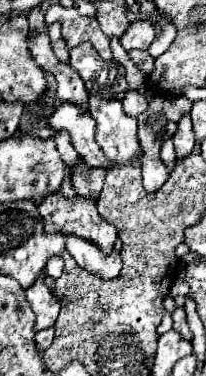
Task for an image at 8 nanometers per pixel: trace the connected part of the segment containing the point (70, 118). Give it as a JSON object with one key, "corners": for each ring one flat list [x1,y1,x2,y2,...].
{"corners":[[61,102,53,116,49,118,49,124,55,130,67,130,71,136,71,142,75,150,81,154,87,166,93,168,113,168,115,164,105,158,103,150,99,148,95,140,95,120,89,112,81,112,75,104]]}

